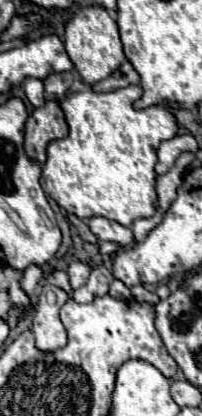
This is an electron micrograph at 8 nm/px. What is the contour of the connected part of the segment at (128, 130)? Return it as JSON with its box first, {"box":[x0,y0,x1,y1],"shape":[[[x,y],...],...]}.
{"box":[41,85,177,227],"shape":[[[129,85],[117,89],[113,93],[95,93],[93,89],[85,89],[79,93],[71,93],[61,99],[61,109],[65,113],[65,121],[69,125],[69,135],[65,139],[51,141],[47,147],[47,161],[41,173],[41,185],[49,197],[53,197],[67,213],[75,213],[79,219],[105,217],[117,221],[125,227],[131,227],[135,219],[151,217],[157,209],[157,193],[155,193],[155,163],[157,163],[157,147],[173,139],[177,135],[177,119],[175,115],[161,105],[149,109],[133,109],[133,103],[141,97],[143,89],[139,85]]]}

